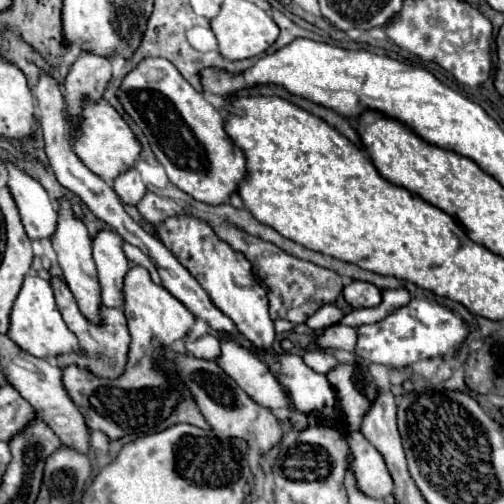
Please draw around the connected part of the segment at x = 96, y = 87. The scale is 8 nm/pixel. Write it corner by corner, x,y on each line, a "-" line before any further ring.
80,53
80,57
72,63
66,75
66,107
68,117
72,121
72,113
76,113
76,105
80,105
80,97
92,97
96,101
102,99
106,85
112,77
110,73
112,61
94,53

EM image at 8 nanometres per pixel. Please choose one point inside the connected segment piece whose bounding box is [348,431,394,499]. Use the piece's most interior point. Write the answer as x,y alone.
372,475

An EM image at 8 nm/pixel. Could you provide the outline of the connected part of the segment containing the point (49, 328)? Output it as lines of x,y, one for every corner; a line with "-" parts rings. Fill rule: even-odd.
32,275
24,277
22,289
14,301
14,307
10,313
8,337
12,337
12,341
16,341
16,345
20,345
24,351
32,353
34,357
56,357
58,353
74,351
74,347
78,345
76,335
66,327
66,323
56,307
50,283
42,277
32,277

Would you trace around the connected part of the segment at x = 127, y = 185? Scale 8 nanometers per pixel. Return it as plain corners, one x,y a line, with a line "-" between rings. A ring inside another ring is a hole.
132,167
132,169
120,173
120,175
114,179
114,191
118,193
118,197
120,197
124,203
136,205
136,201
140,201
140,197
144,197
144,193
146,193
146,185
142,183
140,173

